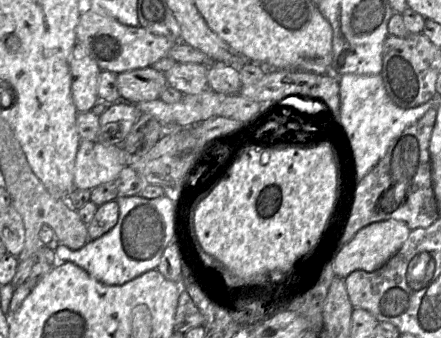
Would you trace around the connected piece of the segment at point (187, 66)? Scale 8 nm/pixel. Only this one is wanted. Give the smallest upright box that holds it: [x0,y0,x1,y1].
[165,62,208,95]

